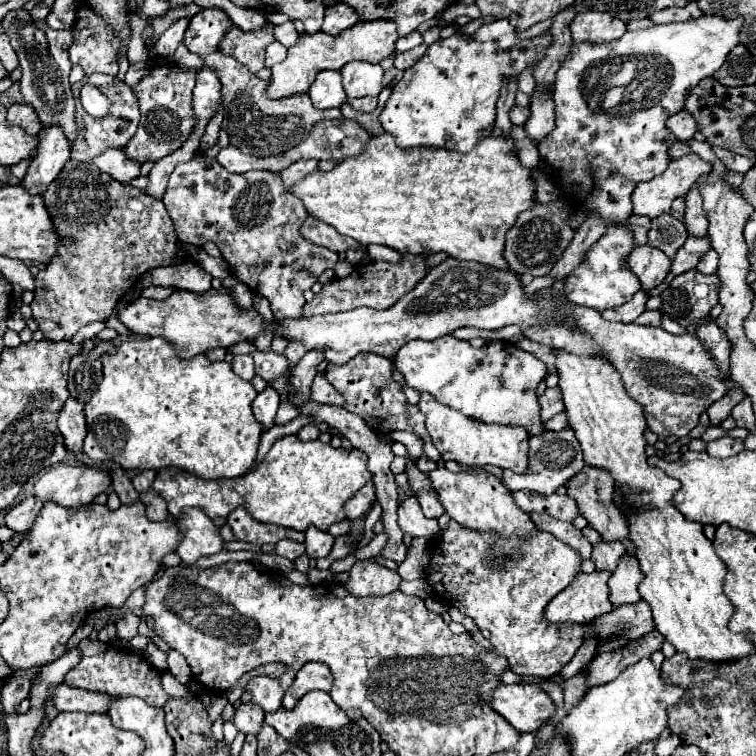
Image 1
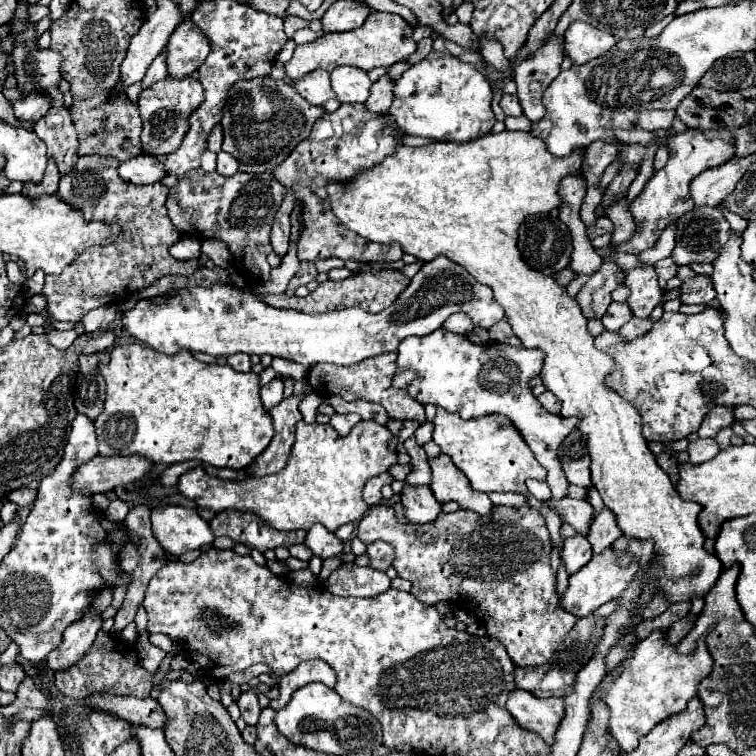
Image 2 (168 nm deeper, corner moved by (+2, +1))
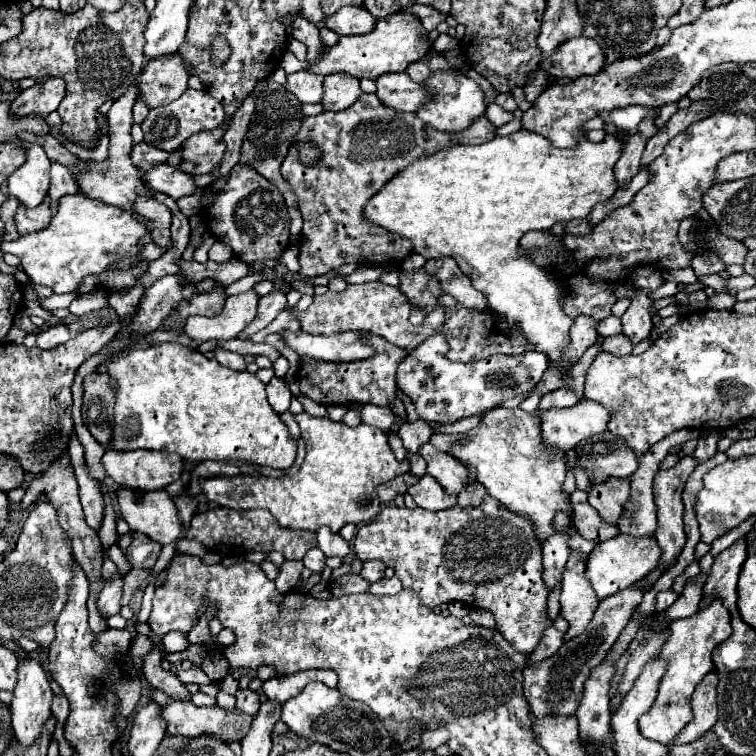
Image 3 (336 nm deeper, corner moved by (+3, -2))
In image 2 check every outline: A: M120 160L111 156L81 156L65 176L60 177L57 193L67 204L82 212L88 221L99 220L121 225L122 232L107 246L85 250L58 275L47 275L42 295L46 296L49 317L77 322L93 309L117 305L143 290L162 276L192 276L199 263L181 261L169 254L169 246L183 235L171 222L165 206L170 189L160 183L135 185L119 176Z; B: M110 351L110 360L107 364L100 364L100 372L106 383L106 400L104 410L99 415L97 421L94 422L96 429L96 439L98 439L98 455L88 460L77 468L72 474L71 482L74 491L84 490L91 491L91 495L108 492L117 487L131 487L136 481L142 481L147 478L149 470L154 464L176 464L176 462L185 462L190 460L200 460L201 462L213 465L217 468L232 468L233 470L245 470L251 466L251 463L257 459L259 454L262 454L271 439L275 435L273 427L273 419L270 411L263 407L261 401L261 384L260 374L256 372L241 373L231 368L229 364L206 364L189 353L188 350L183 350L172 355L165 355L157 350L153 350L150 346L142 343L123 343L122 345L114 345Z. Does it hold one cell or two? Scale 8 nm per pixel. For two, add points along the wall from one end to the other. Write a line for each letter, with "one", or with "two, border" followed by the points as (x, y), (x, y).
A: one
B: two, border (98, 455), (140, 453), (154, 463)

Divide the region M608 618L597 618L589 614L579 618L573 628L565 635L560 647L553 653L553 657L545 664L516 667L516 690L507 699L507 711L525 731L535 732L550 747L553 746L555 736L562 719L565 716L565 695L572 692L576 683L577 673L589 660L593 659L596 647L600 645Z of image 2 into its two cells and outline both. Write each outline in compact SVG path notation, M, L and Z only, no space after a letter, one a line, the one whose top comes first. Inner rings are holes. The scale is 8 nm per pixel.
M595 614L579 618L569 633L565 635L560 647L553 653L553 657L545 664L516 667L516 688L531 692L539 698L565 697L571 693L576 683L577 673L589 663L589 660L593 659L596 647L602 641L606 624L608 624L607 617L597 618Z
M516 688L506 703L507 711L525 731L535 732L550 747L565 716L564 697L539 698Z

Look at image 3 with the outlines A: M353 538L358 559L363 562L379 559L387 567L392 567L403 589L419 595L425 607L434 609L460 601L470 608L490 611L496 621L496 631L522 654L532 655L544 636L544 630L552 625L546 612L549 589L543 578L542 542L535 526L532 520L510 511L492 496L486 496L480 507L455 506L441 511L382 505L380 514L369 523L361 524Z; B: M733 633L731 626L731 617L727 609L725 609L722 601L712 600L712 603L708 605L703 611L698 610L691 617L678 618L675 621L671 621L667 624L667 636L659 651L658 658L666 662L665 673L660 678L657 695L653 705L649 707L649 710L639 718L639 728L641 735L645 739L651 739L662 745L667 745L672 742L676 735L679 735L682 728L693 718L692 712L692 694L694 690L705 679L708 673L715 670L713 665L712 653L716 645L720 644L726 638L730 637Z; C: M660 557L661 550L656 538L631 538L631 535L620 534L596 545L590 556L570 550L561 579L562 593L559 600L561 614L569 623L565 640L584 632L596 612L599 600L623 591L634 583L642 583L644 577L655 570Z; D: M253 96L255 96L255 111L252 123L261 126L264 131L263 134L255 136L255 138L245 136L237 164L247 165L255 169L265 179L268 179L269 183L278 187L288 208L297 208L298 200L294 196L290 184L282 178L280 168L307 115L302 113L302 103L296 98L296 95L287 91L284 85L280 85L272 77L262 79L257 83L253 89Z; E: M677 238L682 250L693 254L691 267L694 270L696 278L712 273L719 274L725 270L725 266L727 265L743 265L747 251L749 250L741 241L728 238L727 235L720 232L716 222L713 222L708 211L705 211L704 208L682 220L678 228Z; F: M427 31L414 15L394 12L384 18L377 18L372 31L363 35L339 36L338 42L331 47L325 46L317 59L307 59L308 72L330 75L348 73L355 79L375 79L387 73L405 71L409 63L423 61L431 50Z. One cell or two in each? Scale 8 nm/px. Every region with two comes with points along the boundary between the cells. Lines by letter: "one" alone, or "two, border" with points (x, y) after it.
A: one
B: one
C: two, border (587, 556), (584, 576), (589, 581), (598, 600)
D: one
E: two, border (693, 256), (699, 252), (710, 251), (725, 265)
F: one

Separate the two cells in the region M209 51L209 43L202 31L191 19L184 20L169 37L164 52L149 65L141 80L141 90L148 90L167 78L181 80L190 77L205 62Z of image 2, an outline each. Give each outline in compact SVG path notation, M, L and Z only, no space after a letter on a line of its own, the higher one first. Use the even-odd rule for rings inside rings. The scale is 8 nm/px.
M188 19L175 28L164 51L168 78L181 80L190 77L192 72L201 67L210 47L202 31Z
M164 51L161 52L161 54L153 60L152 64L149 65L145 77L141 80L141 90L148 90L157 82L161 82L161 80L168 78L165 59L166 52Z

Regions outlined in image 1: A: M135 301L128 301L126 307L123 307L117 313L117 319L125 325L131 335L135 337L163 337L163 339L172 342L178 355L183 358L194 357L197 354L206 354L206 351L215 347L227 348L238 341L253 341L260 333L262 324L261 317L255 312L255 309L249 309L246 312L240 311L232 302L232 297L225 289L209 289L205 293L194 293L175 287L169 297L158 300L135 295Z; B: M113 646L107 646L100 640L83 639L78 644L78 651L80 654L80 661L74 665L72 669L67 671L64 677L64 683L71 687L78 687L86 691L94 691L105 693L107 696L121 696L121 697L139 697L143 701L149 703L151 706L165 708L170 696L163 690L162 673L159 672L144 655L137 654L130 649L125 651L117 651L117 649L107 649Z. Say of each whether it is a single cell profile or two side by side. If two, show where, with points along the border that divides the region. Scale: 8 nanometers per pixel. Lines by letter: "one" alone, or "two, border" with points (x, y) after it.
A: one
B: one

